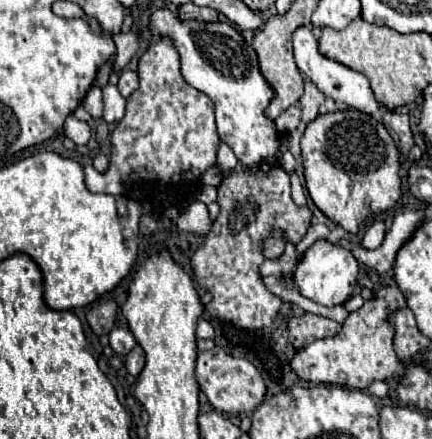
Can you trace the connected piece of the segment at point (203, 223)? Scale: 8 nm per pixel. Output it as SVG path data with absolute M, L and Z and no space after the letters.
M194 200L188 204L186 212L182 212L176 220L176 225L182 232L192 232L198 236L206 236L210 226L212 226L212 218L208 214L206 204Z

